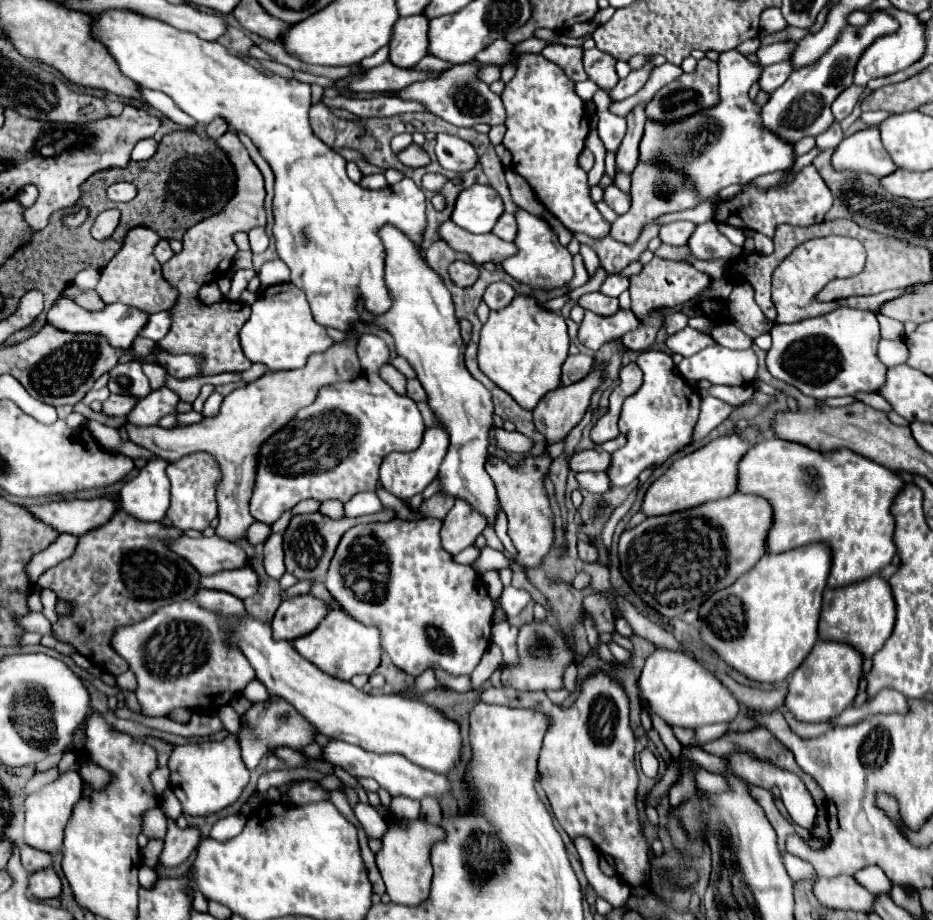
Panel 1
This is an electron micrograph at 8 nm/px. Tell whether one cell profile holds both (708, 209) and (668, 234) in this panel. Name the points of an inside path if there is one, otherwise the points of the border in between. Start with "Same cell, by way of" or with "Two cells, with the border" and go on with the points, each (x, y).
Two cells, with the border (661, 227), (665, 226), (666, 224), (670, 224), (672, 222), (677, 221), (688, 221), (691, 222), (693, 225), (696, 225)

